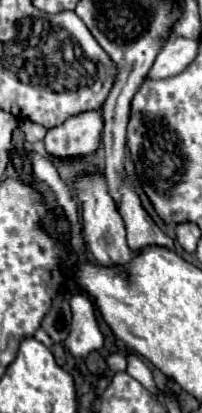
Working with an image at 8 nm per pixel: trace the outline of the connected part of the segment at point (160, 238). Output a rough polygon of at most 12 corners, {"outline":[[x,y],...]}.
{"outline":[[120,186],[120,216],[132,252],[144,244],[164,244],[168,238],[146,214],[134,188]]}

